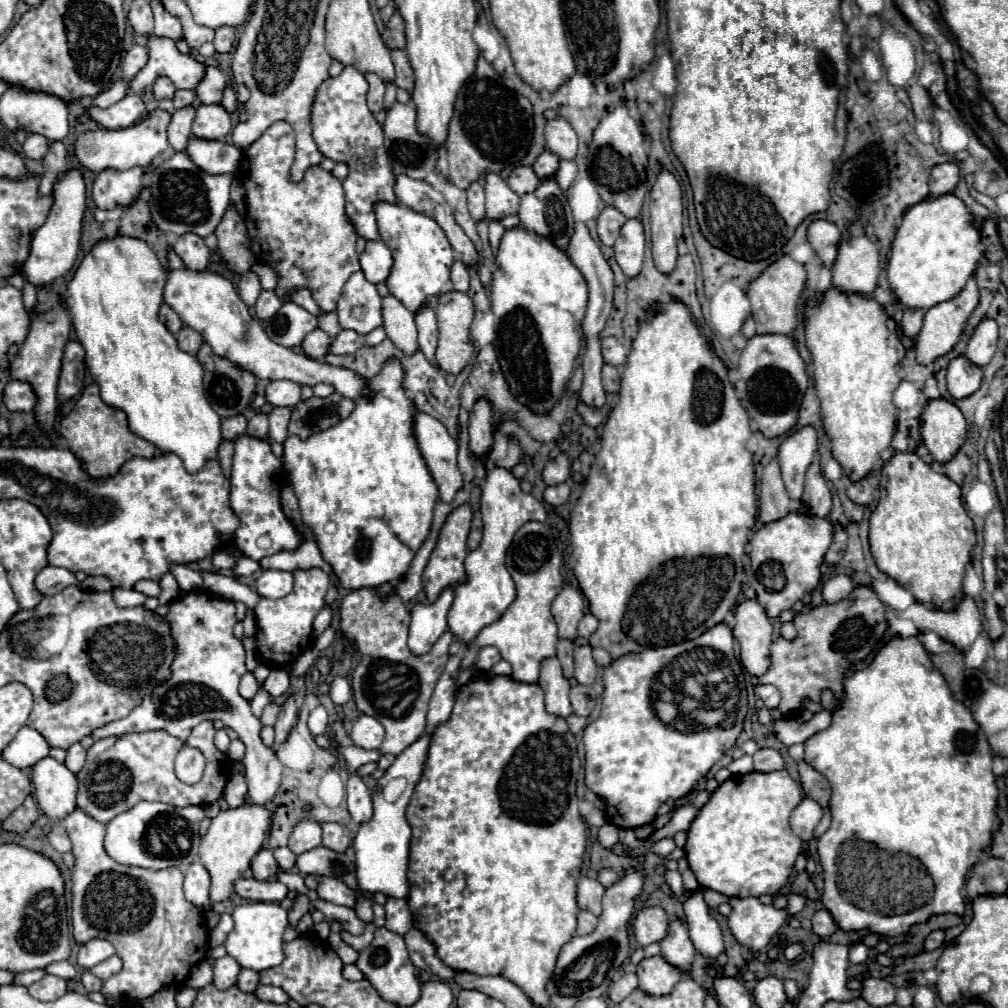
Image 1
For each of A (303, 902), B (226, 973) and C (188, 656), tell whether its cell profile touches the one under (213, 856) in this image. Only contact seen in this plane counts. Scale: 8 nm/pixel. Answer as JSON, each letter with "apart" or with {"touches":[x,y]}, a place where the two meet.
{"A":"apart","B":"apart","C":{"touches":[256,803]}}

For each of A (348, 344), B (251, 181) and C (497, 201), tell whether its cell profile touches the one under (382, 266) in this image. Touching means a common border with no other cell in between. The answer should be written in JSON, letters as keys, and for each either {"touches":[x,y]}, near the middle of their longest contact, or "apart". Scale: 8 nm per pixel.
{"A":"apart","B":{"touches":[359,263]},"C":"apart"}

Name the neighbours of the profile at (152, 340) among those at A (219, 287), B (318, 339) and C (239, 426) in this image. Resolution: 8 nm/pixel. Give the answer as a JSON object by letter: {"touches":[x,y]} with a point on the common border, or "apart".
{"A":{"touches":[163,287]},"B":"apart","C":{"touches":[220,429]}}

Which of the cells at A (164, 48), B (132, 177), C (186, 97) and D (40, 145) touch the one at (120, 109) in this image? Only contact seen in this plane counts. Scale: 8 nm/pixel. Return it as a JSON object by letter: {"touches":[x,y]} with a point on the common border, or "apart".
{"A":{"touches":[133,93]},"B":"apart","C":"apart","D":"apart"}

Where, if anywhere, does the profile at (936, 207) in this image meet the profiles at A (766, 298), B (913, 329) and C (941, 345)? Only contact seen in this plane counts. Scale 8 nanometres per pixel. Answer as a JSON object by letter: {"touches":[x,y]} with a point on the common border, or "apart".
{"A":"apart","B":{"touches":[914,308]},"C":{"touches":[949,299]}}

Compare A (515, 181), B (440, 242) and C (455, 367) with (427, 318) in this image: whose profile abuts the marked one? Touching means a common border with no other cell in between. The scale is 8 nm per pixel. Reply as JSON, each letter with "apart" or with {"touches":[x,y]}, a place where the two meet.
{"A":"apart","B":{"touches":[424,305]},"C":{"touches":[438,334]}}

